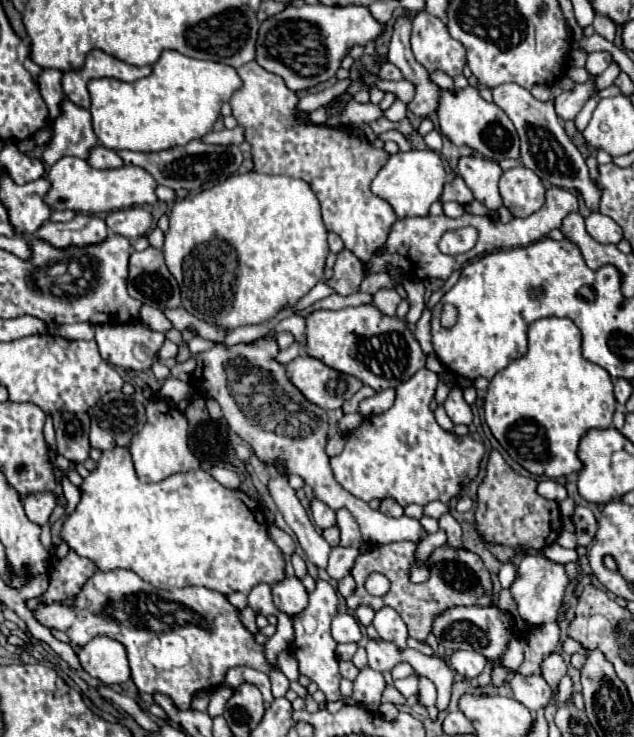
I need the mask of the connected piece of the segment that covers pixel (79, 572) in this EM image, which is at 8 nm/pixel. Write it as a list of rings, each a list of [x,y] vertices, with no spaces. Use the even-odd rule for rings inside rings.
[[[69,551],[63,559],[51,559],[49,565],[49,587],[39,597],[27,601],[27,607],[35,611],[41,603],[61,603],[67,607],[73,607],[75,593],[83,589],[83,581],[91,577],[91,573],[97,573],[97,567],[91,559],[79,557],[75,551]]]

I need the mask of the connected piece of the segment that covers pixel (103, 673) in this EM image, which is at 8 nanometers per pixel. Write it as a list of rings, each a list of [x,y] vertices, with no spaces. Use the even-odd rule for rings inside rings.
[[[95,637],[77,653],[81,667],[105,685],[125,683],[131,677],[127,653],[121,643],[109,637]]]

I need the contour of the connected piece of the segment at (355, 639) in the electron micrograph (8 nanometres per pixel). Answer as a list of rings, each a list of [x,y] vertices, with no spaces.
[[[339,613],[333,619],[333,639],[337,643],[359,643],[361,629],[359,629],[357,619],[353,615]]]

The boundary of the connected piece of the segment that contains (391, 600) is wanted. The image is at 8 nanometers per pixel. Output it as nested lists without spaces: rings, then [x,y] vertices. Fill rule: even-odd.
[[[395,543],[373,545],[371,551],[361,553],[357,557],[353,571],[351,571],[351,575],[357,583],[357,589],[351,597],[347,597],[349,609],[355,611],[359,605],[367,605],[373,611],[379,611],[381,607],[393,607],[401,615],[401,619],[405,621],[409,635],[423,641],[431,633],[433,619],[439,613],[443,613],[445,609],[451,609],[455,605],[479,605],[479,607],[493,605],[491,575],[487,571],[487,567],[483,565],[483,561],[479,559],[479,555],[475,555],[467,549],[453,551],[445,545],[435,549],[435,553],[429,559],[431,579],[427,583],[421,583],[421,585],[415,585],[415,583],[409,581],[409,565],[411,563],[413,563],[411,553],[395,551]],[[369,573],[383,573],[391,581],[391,589],[383,597],[373,597],[365,591],[365,579],[367,579]]]

